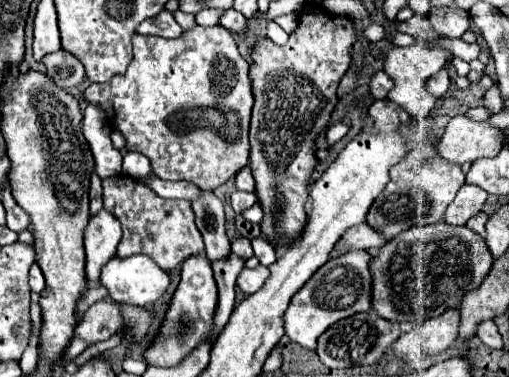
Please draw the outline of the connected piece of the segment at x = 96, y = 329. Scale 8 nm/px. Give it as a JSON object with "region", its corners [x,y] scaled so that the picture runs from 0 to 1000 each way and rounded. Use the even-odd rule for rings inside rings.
{"region":[[[196,798],[169,825],[169,836],[149,862],[145,889],[169,905],[169,915],[177,920],[232,883],[232,862],[240,862],[240,841],[232,841],[232,820],[224,820],[216,798]]]}

